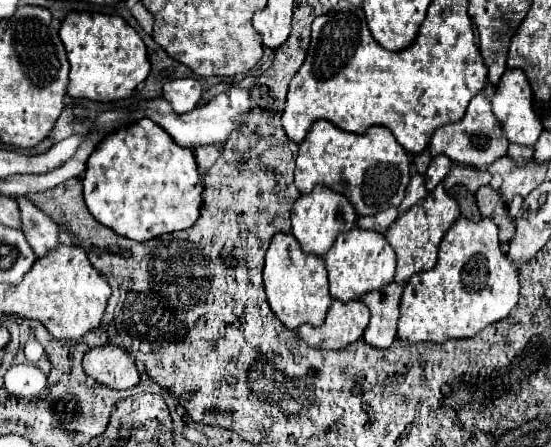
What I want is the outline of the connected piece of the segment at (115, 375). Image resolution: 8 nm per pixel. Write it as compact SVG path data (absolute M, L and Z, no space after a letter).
M113 342L89 348L83 356L83 368L89 378L109 388L125 390L139 384L139 372L135 360L125 348Z

